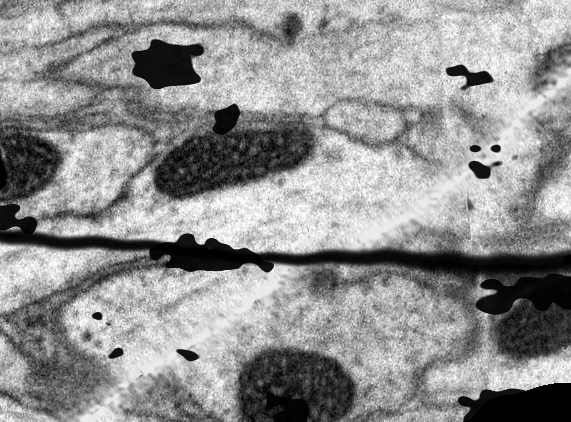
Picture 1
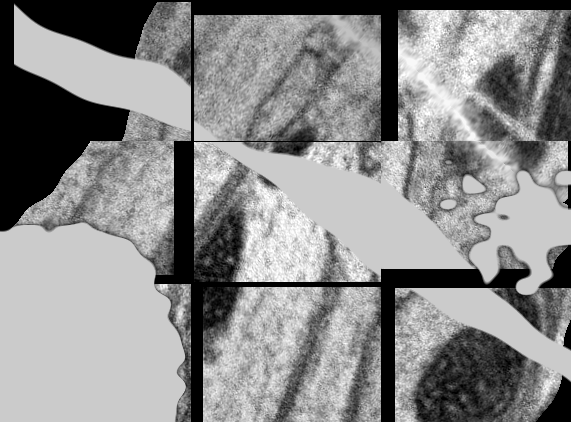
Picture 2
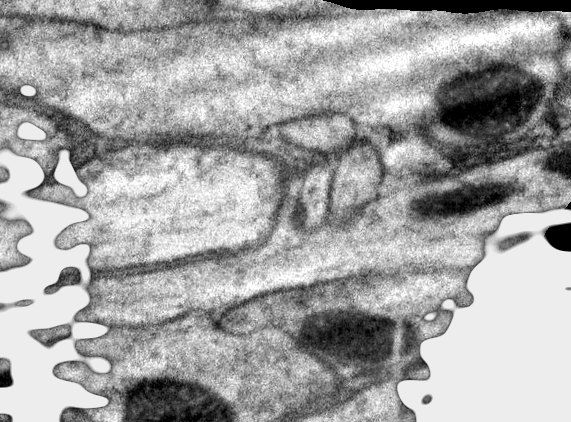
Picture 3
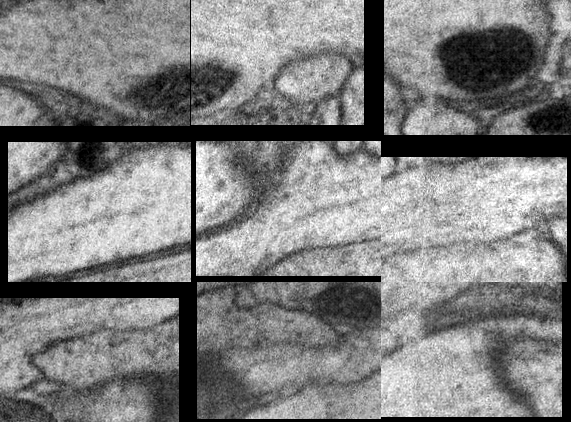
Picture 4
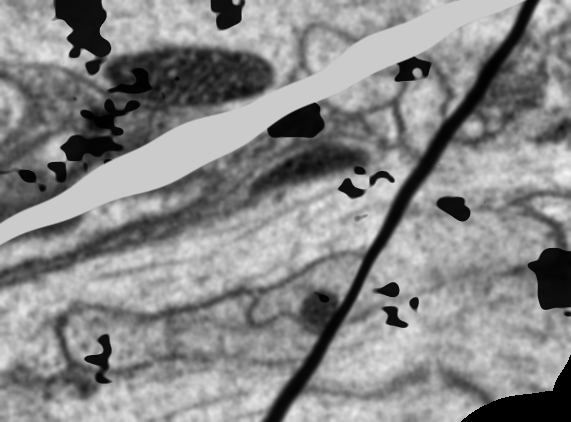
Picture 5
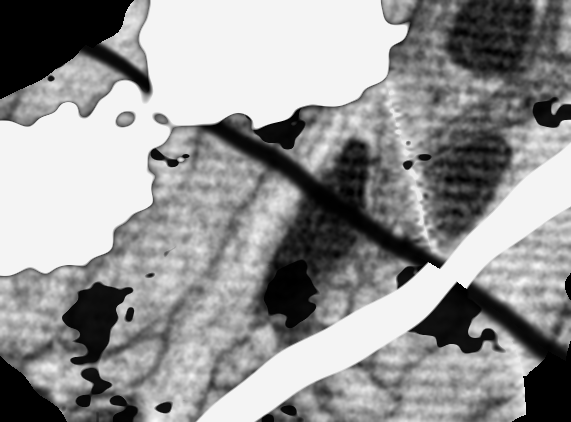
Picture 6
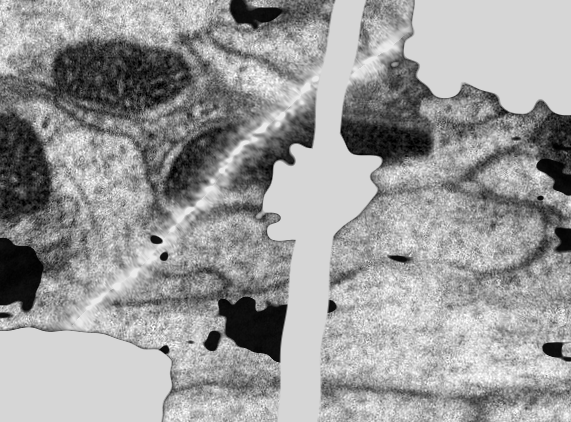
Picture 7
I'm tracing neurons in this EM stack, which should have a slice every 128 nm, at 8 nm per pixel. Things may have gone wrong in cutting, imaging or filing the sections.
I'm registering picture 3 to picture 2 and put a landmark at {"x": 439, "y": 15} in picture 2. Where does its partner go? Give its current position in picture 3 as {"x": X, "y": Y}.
{"x": 443, "y": 247}

